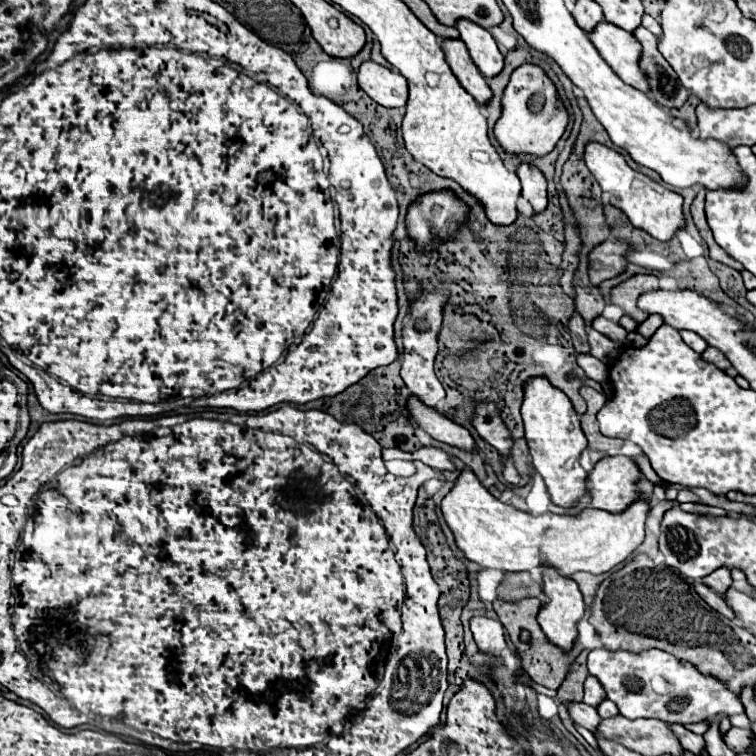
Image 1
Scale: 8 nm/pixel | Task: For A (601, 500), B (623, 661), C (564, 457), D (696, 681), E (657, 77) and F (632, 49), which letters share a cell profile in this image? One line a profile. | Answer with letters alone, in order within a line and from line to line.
A
B D
C
E
F

